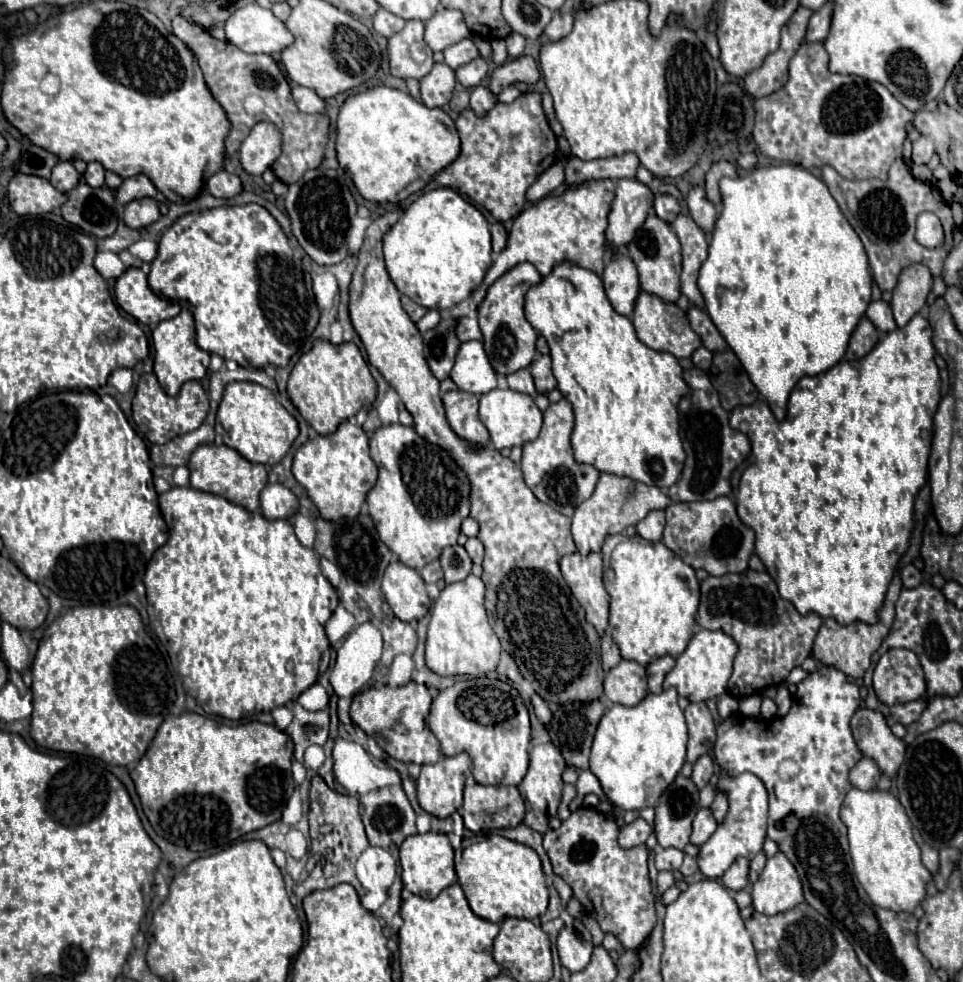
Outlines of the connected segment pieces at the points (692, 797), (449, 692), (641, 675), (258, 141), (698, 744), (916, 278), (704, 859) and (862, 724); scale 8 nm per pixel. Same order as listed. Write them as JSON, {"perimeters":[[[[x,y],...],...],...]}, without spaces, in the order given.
{"perimeters":[[[[678,775],[654,805],[654,833],[660,847],[684,849],[698,811],[698,787],[690,777]]],[[[474,677],[456,681],[452,687],[442,689],[432,701],[428,727],[442,745],[444,755],[456,755],[466,751],[474,759],[474,779],[480,785],[518,785],[528,769],[528,747],[530,747],[530,719],[528,709],[522,703],[520,693],[498,679]]],[[[622,659],[616,667],[612,667],[606,673],[604,695],[612,703],[636,705],[644,699],[644,693],[648,693],[646,669],[640,663]]],[[[258,123],[242,141],[240,163],[246,173],[262,175],[280,157],[280,133],[272,123]]],[[[690,703],[684,709],[688,723],[688,761],[694,763],[700,755],[712,753],[716,741],[716,727],[706,703]]],[[[914,263],[902,269],[890,303],[898,327],[904,327],[926,305],[930,289],[932,273],[926,265]]],[[[722,773],[716,791],[726,793],[728,813],[718,825],[714,835],[698,851],[698,867],[708,879],[718,879],[734,863],[736,857],[752,859],[764,845],[766,839],[766,819],[768,819],[768,793],[764,783],[752,773],[740,773],[736,777]]],[[[866,707],[856,709],[850,727],[860,751],[866,757],[872,757],[884,775],[892,777],[900,767],[900,761],[904,761],[906,743],[890,731],[884,715]]]]}

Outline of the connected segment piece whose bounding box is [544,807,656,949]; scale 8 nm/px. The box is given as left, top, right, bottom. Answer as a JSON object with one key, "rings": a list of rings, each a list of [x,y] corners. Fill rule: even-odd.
{"rings":[[[592,807],[576,809],[558,829],[552,829],[544,835],[544,849],[552,861],[554,873],[562,877],[574,891],[574,897],[582,903],[586,915],[594,917],[604,933],[612,933],[620,939],[624,949],[640,947],[650,931],[656,925],[656,911],[654,911],[654,895],[648,877],[648,851],[646,845],[636,849],[622,849],[618,843],[619,827],[612,815],[604,815]]]}

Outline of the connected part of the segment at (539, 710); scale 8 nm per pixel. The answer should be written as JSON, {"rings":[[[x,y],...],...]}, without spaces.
{"rings":[[[534,695],[534,697],[532,697],[532,705],[534,705],[536,717],[538,717],[540,723],[548,729],[548,727],[550,727],[550,721],[552,721],[552,711],[548,709],[548,705],[542,701],[540,695]]]}

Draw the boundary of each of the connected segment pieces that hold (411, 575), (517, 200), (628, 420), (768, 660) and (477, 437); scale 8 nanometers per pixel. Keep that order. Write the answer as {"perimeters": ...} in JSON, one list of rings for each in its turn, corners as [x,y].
{"perimeters":[[[[400,561],[388,565],[382,579],[382,593],[394,615],[402,621],[422,619],[430,609],[424,579]]],[[[522,93],[514,103],[496,103],[486,117],[476,117],[470,109],[464,109],[454,123],[462,151],[446,169],[434,175],[434,181],[468,195],[496,221],[514,219],[526,205],[524,191],[556,161],[558,155],[556,135],[542,111],[542,95]]],[[[572,261],[558,263],[552,269],[550,275],[542,277],[540,283],[530,287],[530,291],[526,293],[524,311],[526,311],[528,323],[548,341],[550,357],[552,357],[552,373],[556,371],[554,375],[556,375],[556,381],[558,381],[558,389],[564,395],[564,399],[570,401],[572,407],[574,407],[576,423],[574,423],[574,431],[572,431],[572,449],[574,449],[576,461],[594,465],[598,471],[604,471],[604,473],[630,477],[630,479],[642,481],[646,485],[656,485],[660,489],[672,487],[678,481],[678,477],[682,473],[682,467],[684,467],[684,449],[682,449],[682,441],[678,437],[678,409],[676,409],[676,405],[678,405],[680,397],[684,397],[684,393],[688,393],[688,385],[682,379],[682,367],[678,365],[678,359],[674,355],[666,353],[666,351],[654,351],[654,349],[646,347],[644,343],[640,343],[638,337],[636,337],[632,321],[628,317],[616,313],[614,307],[610,305],[610,301],[604,293],[604,287],[602,287],[602,279],[594,271],[588,271],[588,269],[584,269],[584,267],[580,267],[578,263],[572,263]]],[[[744,571],[744,573],[728,573],[722,577],[706,577],[702,583],[702,599],[700,599],[700,609],[696,615],[696,621],[702,629],[722,629],[728,633],[736,643],[738,643],[738,655],[734,661],[734,673],[728,681],[728,693],[736,699],[744,699],[748,695],[758,695],[762,693],[768,685],[782,685],[790,671],[794,667],[800,667],[802,661],[810,655],[814,637],[822,625],[822,617],[816,613],[806,613],[800,615],[792,603],[784,601],[778,595],[778,587],[774,579],[768,573],[758,573],[758,571]]],[[[448,391],[442,397],[446,417],[454,433],[466,441],[486,445],[488,429],[478,419],[478,395],[468,391]]]]}

